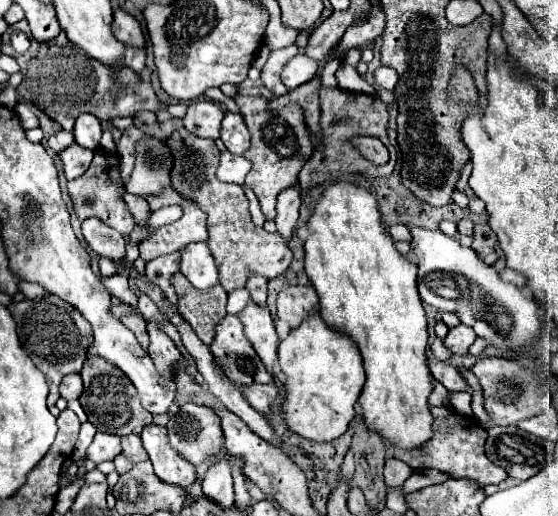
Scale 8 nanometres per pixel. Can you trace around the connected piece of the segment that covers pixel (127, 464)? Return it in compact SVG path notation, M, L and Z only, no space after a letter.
M126 435L126 437L122 437L122 447L124 447L124 451L118 455L118 459L114 459L116 471L120 475L126 473L126 471L130 471L136 463L148 459L148 455L146 455L146 451L144 451L138 435Z

